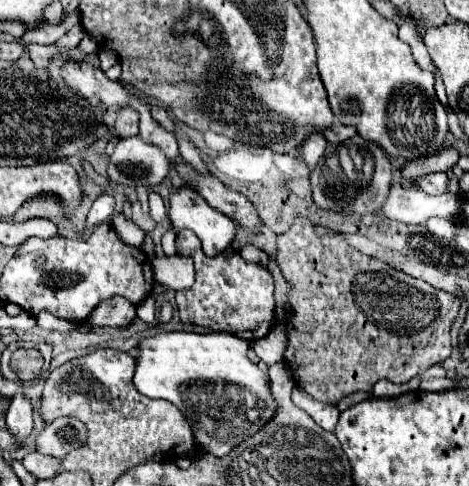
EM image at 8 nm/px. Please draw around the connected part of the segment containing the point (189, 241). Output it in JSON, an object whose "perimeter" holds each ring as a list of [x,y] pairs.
{"perimeter":[[[181,230],[177,236],[177,252],[191,256],[195,262],[195,284],[185,290],[177,290],[177,308],[181,322],[205,326],[213,332],[229,332],[243,340],[259,340],[271,328],[275,314],[273,300],[273,276],[259,264],[247,264],[231,248],[219,256],[205,256],[201,240],[191,230]]]}

